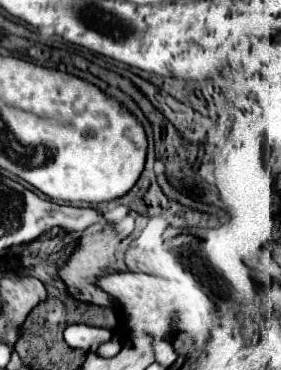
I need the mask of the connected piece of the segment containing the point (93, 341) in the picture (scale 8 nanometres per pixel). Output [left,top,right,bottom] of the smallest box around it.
[65,324,111,352]

